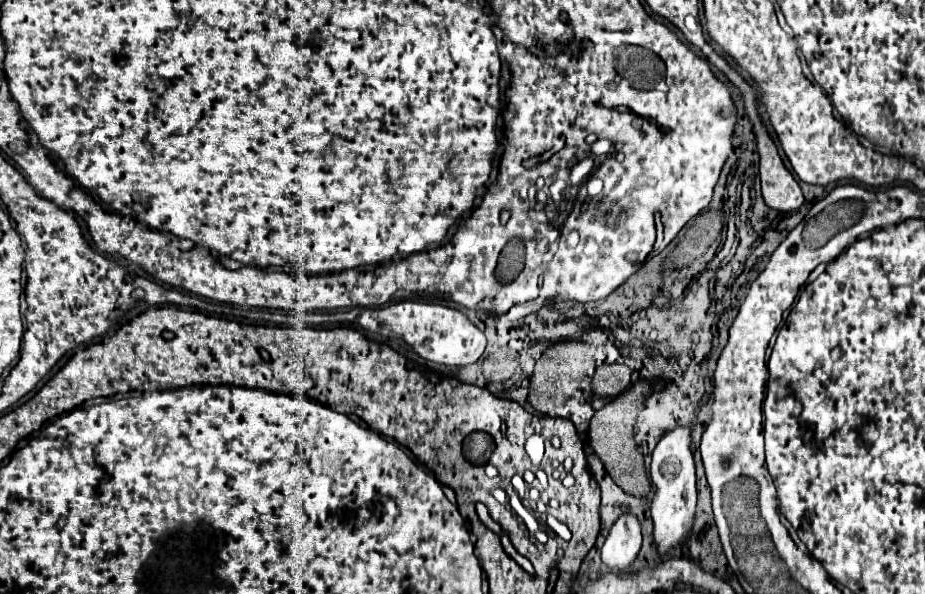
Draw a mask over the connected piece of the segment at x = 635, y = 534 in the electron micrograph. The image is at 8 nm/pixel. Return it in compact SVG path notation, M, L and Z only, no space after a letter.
M630 512L622 514L608 532L602 546L602 562L612 570L626 570L642 546L642 526Z

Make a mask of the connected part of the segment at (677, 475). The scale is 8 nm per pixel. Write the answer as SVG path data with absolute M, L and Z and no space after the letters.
M678 426L668 432L652 452L650 478L654 486L652 500L652 520L654 520L654 540L658 552L668 552L672 546L680 544L692 530L694 510L696 510L696 470L692 454L692 426Z

